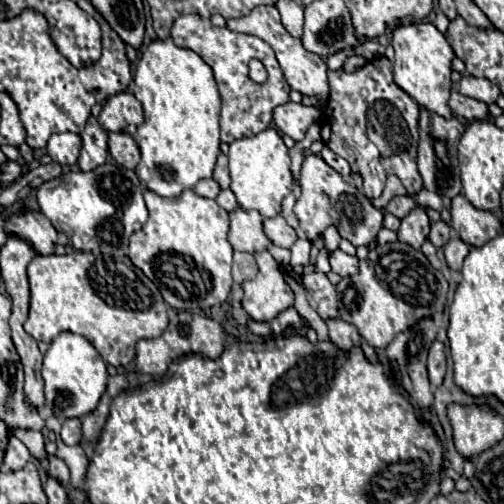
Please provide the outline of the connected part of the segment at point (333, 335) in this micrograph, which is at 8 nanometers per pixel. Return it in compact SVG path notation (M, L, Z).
M336 317L336 319L326 319L326 325L330 341L340 349L348 351L352 345L360 345L360 333L356 331L356 327L352 327L352 323Z

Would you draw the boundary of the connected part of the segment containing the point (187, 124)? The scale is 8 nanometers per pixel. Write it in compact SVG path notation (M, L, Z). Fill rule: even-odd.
M170 37L154 39L136 65L134 83L144 107L144 123L134 139L142 153L138 173L150 171L146 187L162 197L176 197L184 189L194 189L200 179L212 177L220 153L220 93L212 69L194 51L174 45Z

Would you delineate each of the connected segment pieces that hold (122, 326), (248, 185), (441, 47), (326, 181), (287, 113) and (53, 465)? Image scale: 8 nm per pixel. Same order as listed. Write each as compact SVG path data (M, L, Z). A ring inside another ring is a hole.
M72 251L66 255L36 255L26 273L30 283L30 313L28 321L24 323L24 329L28 335L32 335L36 341L50 343L58 333L72 331L82 337L86 337L96 351L114 367L127 366L134 361L134 345L138 339L152 339L160 337L162 331L168 325L168 307L156 289L156 285L124 255L124 257L112 257L102 255L94 261L94 273L90 271L88 263L84 263L80 251Z
M274 127L264 129L254 137L236 139L230 143L230 189L242 209L256 209L264 217L274 217L282 211L282 199L292 191L290 155L280 133Z
M410 23L400 25L392 31L392 47L396 51L394 59L396 85L402 87L418 105L426 107L428 111L452 117L452 109L448 107L448 95L452 89L450 61L454 57L454 51L448 45L446 37L432 23Z
M310 153L304 157L302 169L300 169L300 189L302 193L294 205L294 213L300 221L300 227L298 227L300 237L312 239L316 235L322 235L328 223L336 223L340 229L340 235L348 239L354 247L360 247L370 243L372 237L382 227L382 211L372 207L370 199L362 195L354 185L346 183L340 173L336 173L332 167L324 163L320 155Z
M284 103L280 107L276 107L272 111L272 117L274 117L274 123L276 127L284 133L284 135L290 135L294 141L302 141L304 139L304 133L306 129L318 121L318 107L308 107L308 105L302 105L302 103Z
M50 455L50 469L48 469L48 473L50 473L52 477L60 479L64 485L68 485L68 477L70 477L70 471L68 471L68 467L66 467L66 463L64 463L62 459L58 459L58 457Z

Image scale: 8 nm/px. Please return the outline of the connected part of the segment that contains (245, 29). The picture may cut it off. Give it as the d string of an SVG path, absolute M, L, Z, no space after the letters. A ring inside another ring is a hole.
M260 5L260 7L254 7L248 15L244 17L236 17L236 19L228 19L226 21L226 27L232 29L232 31L238 31L238 33L246 33L246 35L254 35L254 37L260 37L262 41L266 41L274 53L276 53L276 59L282 67L282 73L288 81L288 85L296 91L300 91L302 95L316 95L322 103L322 107L326 105L328 101L328 93L330 93L330 87L328 87L328 79L326 79L326 61L320 57L320 55L312 55L310 51L306 51L300 43L300 39L292 37L282 21L280 21L280 13L274 5Z

